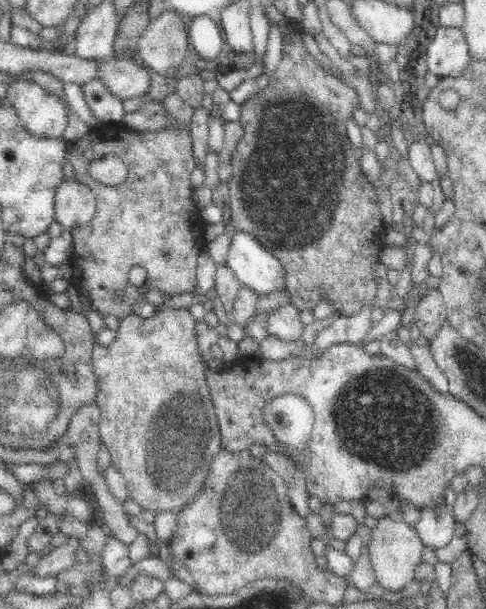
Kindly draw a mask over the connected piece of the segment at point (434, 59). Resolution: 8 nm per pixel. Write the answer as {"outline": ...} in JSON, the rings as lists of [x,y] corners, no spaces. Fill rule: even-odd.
{"outline":[[[439,25],[427,47],[428,70],[443,77],[459,76],[469,62],[470,54],[466,38],[460,28]]]}

